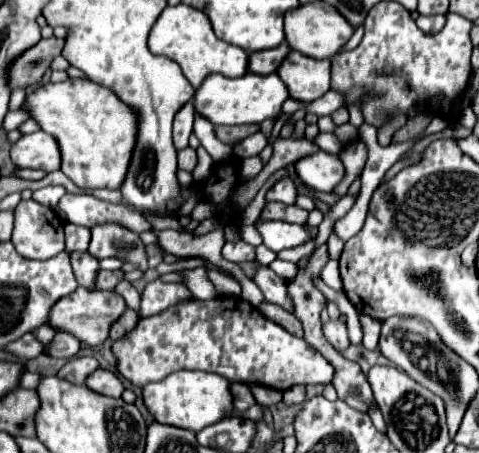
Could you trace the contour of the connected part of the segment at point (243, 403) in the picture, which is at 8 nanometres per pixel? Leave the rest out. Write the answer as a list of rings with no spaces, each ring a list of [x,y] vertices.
[[[243,383],[231,385],[231,389],[233,389],[233,405],[235,405],[237,413],[245,413],[249,407],[253,407],[257,403],[247,385],[243,385]]]

